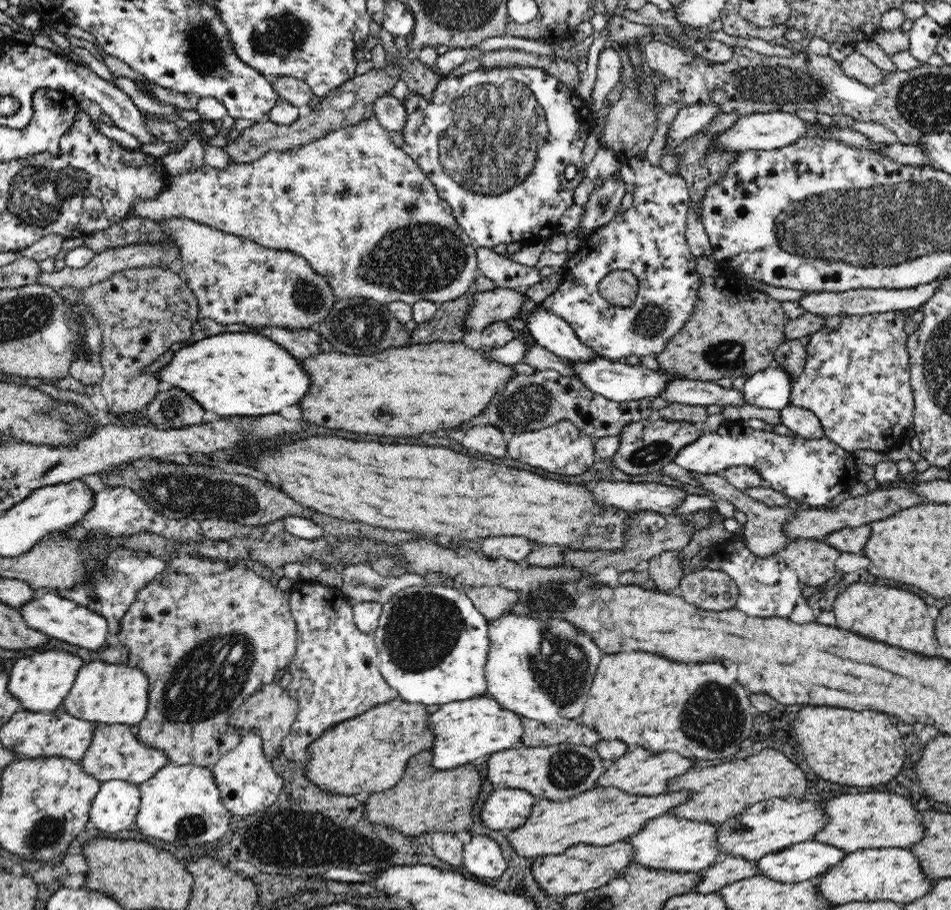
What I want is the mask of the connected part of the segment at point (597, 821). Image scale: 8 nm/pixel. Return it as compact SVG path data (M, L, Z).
M594 787L561 801L538 800L530 808L526 822L518 828L505 831L505 835L516 854L529 860L539 856L562 854L574 844L614 844L642 830L642 824L646 824L646 820L662 816L670 808L682 804L686 796L688 791L638 796L626 794L618 788Z

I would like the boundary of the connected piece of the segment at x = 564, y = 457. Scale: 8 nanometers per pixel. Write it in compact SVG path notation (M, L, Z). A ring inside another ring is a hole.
M562 420L552 426L542 428L542 430L521 432L512 436L507 441L507 452L510 458L530 464L534 468L542 468L548 472L556 474L566 474L566 476L576 476L586 472L594 462L594 439L580 431L572 422Z

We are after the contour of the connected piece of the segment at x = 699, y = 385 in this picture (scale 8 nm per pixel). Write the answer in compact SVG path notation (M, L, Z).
M672 378L666 382L664 390L658 396L667 399L670 403L683 405L742 406L746 404L742 392L738 390L724 388L714 383L714 381L699 381L682 378Z

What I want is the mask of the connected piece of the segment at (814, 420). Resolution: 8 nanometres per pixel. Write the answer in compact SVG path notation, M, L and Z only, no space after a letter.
M790 404L779 410L780 421L792 434L805 439L824 436L820 420L812 411Z

